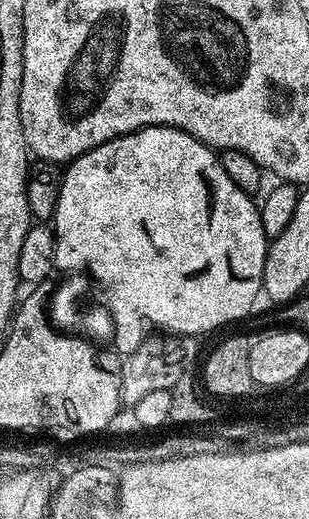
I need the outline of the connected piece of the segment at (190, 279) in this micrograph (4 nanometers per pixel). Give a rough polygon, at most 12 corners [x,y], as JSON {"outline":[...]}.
{"outline":[[145,126],[65,167],[54,265],[112,346],[203,336],[263,293],[251,195]]}

